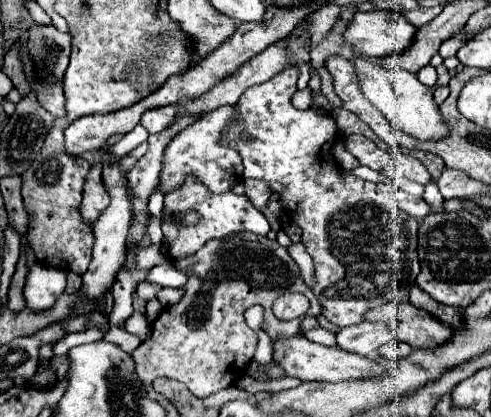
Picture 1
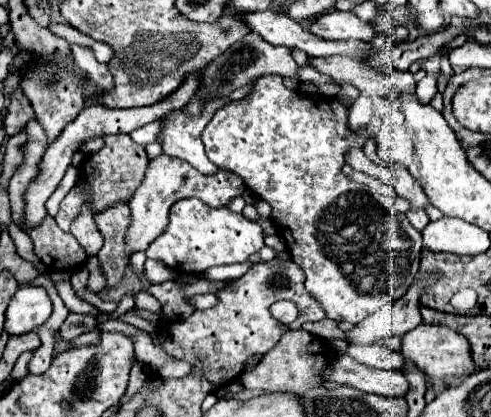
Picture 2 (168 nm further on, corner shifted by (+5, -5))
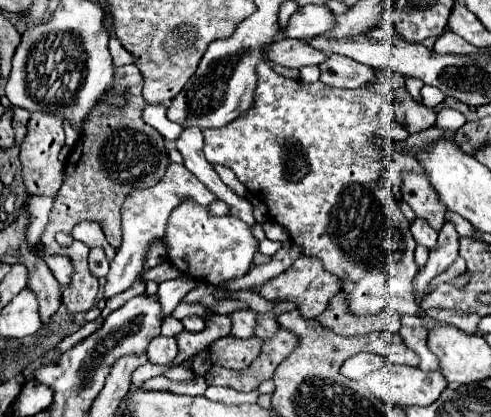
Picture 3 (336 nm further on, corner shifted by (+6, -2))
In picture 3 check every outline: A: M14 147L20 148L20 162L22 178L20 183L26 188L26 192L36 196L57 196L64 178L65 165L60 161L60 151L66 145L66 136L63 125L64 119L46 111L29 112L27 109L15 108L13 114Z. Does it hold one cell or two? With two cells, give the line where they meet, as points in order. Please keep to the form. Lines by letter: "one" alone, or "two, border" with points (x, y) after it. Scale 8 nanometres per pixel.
A: two, border (30, 112), (26, 125), (26, 134), (19, 145), (20, 147)

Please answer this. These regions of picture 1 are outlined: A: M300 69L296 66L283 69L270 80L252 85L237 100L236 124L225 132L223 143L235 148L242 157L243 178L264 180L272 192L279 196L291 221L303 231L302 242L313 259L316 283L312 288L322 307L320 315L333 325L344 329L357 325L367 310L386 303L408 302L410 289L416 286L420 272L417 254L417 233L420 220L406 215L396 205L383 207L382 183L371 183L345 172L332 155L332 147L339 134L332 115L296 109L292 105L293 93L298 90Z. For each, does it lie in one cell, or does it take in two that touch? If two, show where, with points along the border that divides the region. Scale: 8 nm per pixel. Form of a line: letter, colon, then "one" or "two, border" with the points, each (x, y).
A: one

